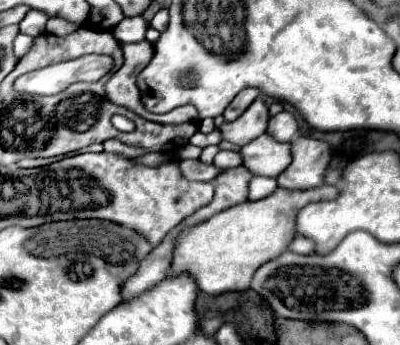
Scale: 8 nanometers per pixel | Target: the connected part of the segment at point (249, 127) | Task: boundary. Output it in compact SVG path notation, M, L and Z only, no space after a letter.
M258 97L236 121L222 123L218 129L224 141L244 145L252 139L260 137L268 125L268 105L262 97Z

